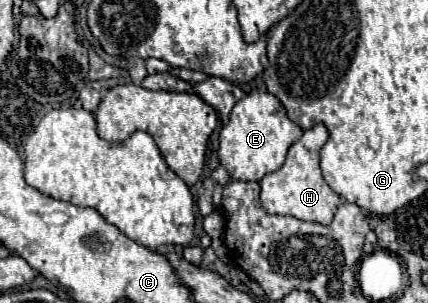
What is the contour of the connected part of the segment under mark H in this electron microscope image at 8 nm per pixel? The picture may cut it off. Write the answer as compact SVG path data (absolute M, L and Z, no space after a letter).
M322 123L304 131L304 135L290 147L286 163L260 181L260 201L270 215L292 215L300 221L316 221L322 225L328 225L332 221L342 199L330 189L320 171L320 149L326 141L328 129Z

